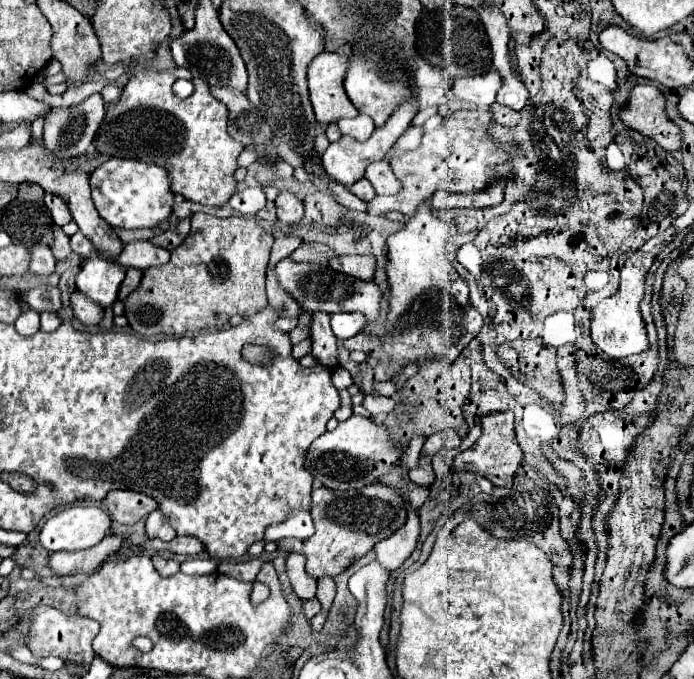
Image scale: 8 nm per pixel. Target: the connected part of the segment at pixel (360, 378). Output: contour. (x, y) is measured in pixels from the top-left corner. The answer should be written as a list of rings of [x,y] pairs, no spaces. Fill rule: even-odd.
[[[370,360],[358,364],[356,376],[352,376],[354,384],[360,388],[360,392],[364,394],[378,394],[374,388],[374,364]]]

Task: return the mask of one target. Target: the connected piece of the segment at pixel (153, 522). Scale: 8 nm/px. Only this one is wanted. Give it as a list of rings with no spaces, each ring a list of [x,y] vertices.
[[[154,510],[146,518],[146,532],[148,532],[148,538],[160,538],[160,540],[176,538],[176,530],[172,530],[172,526],[166,522],[166,518],[160,514],[160,510]]]

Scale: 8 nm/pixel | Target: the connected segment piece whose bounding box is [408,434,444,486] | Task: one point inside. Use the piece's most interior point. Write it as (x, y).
(422, 474)

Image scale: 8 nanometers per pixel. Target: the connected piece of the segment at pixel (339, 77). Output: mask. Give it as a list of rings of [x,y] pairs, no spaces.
[[[322,52],[316,56],[316,60],[312,60],[310,68],[308,68],[308,88],[310,88],[310,100],[314,106],[314,114],[316,114],[316,122],[322,126],[328,126],[332,122],[338,122],[340,118],[356,118],[358,110],[354,108],[354,104],[348,100],[346,92],[344,92],[344,74],[346,74],[346,66],[348,66],[348,58],[336,52]]]

